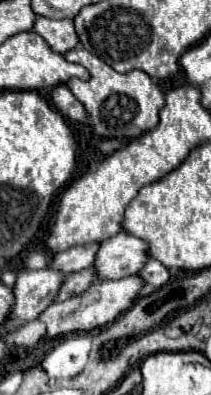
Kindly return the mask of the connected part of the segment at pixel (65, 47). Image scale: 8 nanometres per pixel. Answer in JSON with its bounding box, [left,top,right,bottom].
[33,16,79,54]

